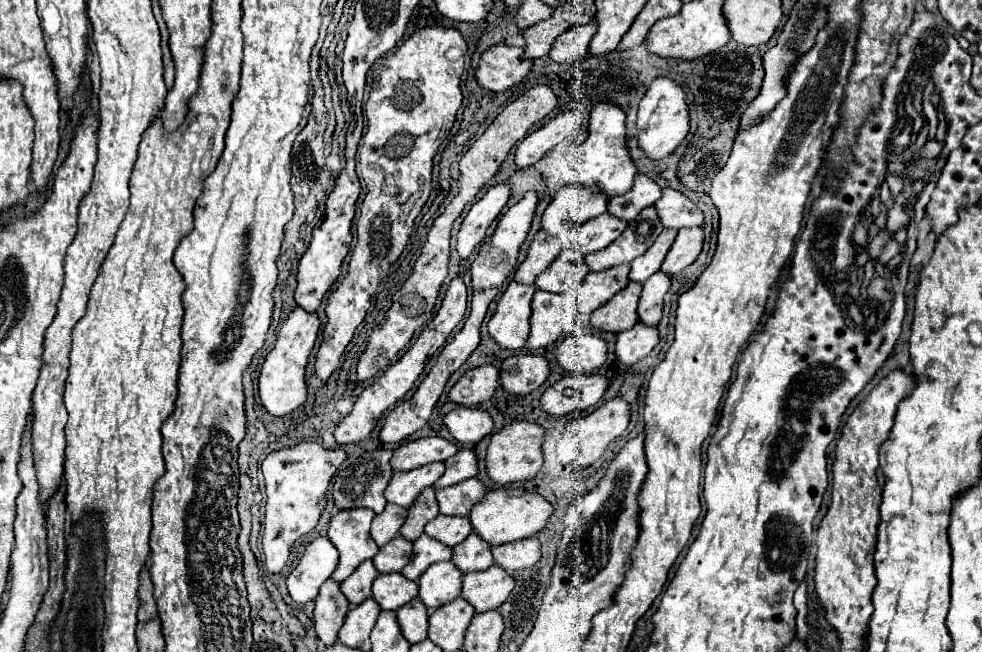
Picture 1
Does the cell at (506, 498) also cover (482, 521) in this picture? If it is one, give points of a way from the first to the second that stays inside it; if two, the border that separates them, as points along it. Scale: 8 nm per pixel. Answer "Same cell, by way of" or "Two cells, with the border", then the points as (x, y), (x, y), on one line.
Same cell, by way of (481, 520)

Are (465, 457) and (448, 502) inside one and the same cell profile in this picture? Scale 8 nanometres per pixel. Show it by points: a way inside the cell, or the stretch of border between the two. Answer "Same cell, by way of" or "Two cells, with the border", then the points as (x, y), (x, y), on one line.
Two cells, with the border (434, 489), (449, 487), (449, 485), (456, 485), (461, 481), (465, 481), (465, 479), (470, 479), (477, 476)

